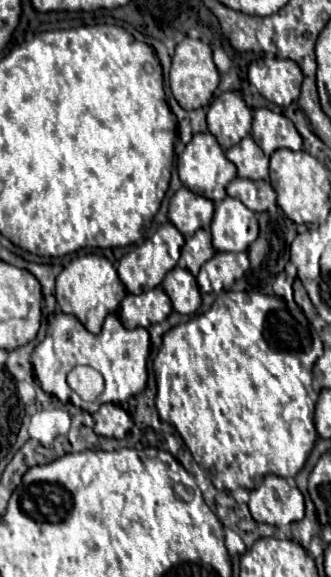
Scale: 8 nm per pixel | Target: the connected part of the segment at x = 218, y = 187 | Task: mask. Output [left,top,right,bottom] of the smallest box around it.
[178,133,236,203]

